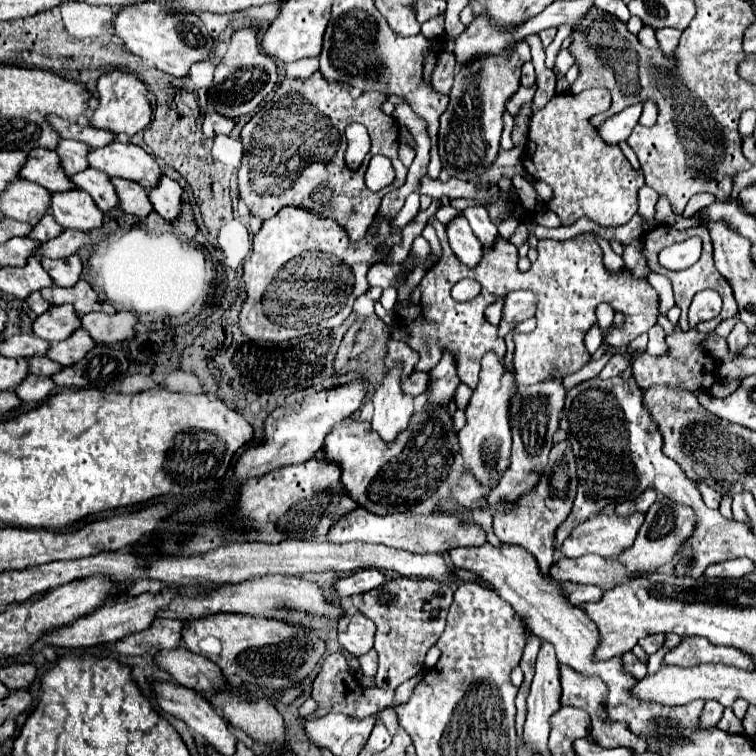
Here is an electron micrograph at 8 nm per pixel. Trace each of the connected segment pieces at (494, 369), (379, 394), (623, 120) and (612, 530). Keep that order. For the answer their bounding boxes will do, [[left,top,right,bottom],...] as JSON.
[[458,351,516,487],[372,363,414,443],[600,103,644,145],[558,515,644,559]]

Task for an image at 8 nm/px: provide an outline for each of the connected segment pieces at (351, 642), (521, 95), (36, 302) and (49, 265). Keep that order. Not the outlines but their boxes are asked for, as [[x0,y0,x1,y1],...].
[[338,611,376,657],[506,83,537,117],[26,291,50,315],[40,255,84,287]]

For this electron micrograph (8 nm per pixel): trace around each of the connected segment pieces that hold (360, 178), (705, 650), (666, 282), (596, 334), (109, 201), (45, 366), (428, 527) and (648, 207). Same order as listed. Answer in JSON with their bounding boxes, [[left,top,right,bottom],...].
[[238,71,408,241],[664,637,754,671],[647,272,674,313],[584,329,602,355],[72,167,118,211],[28,357,64,377],[328,507,486,553],[638,185,658,231]]

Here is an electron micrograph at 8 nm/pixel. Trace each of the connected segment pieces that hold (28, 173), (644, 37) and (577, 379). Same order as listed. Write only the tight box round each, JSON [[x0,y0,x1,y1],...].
[[20,149,76,193],[638,27,658,49],[562,355,610,391]]

